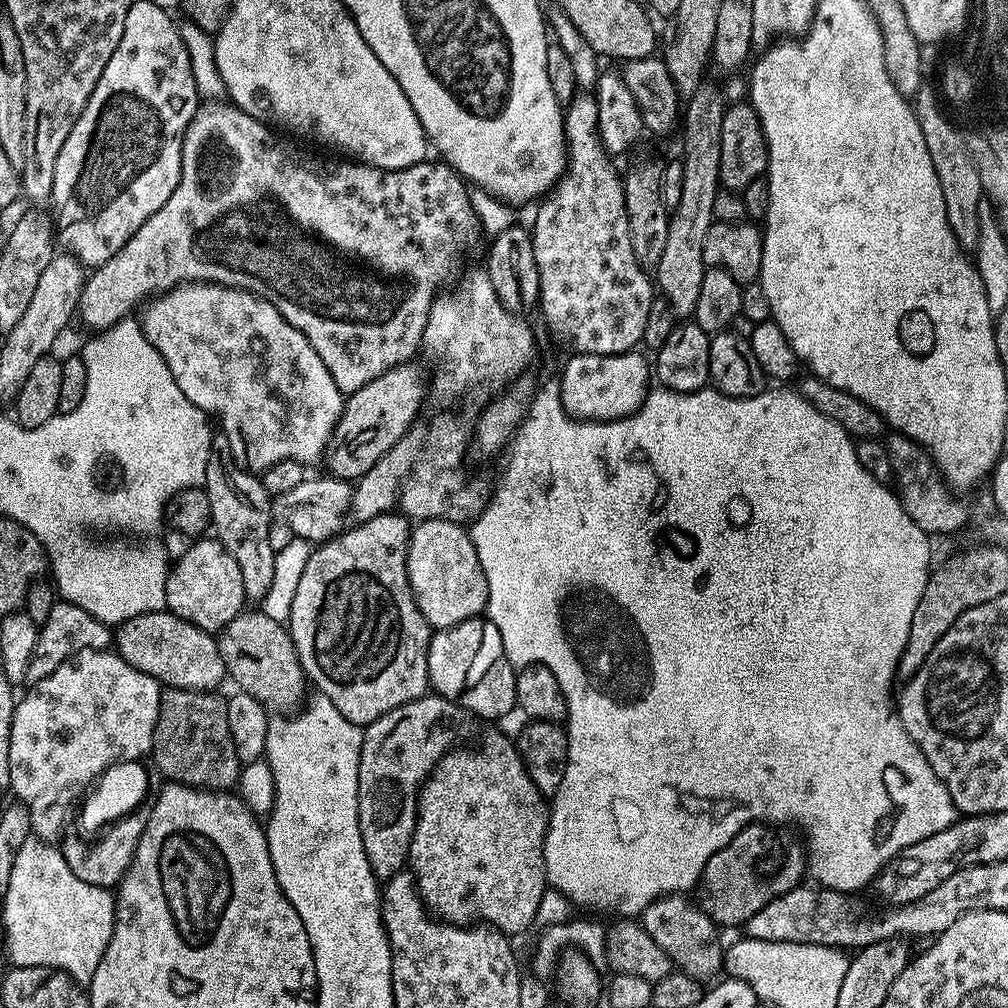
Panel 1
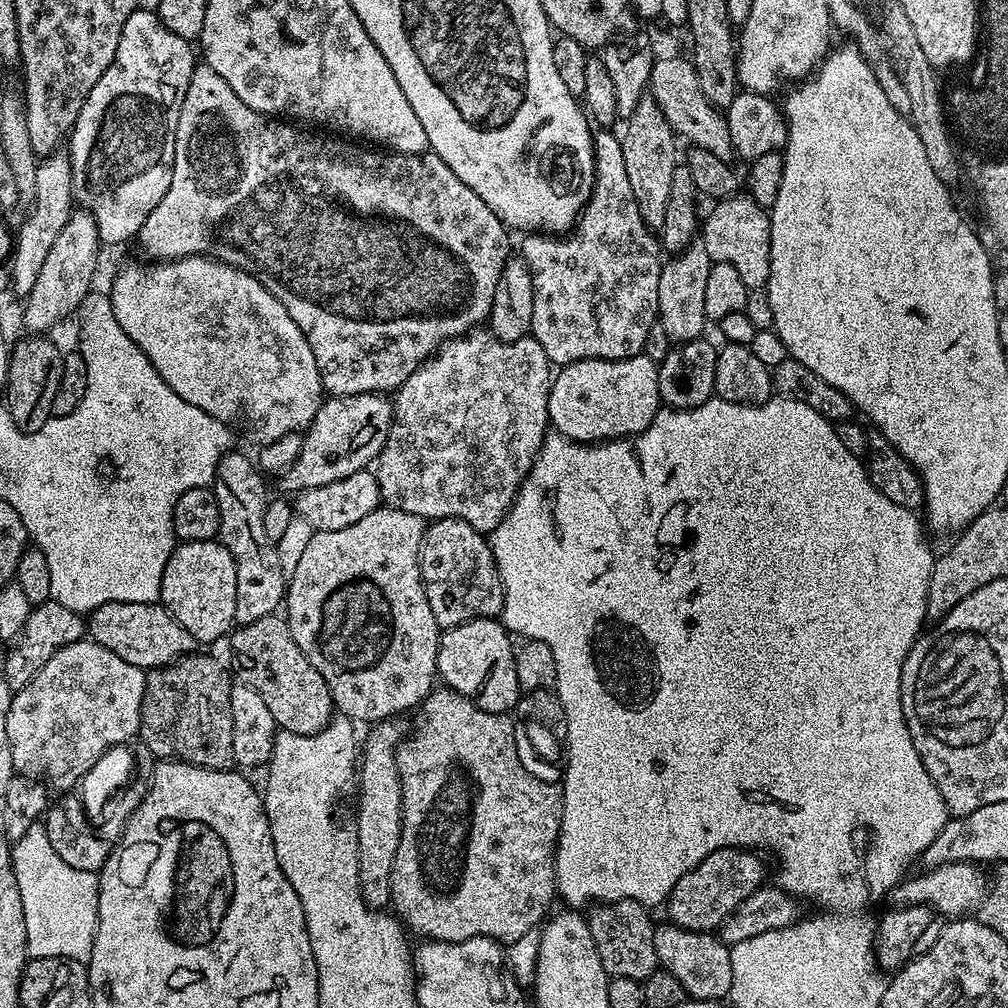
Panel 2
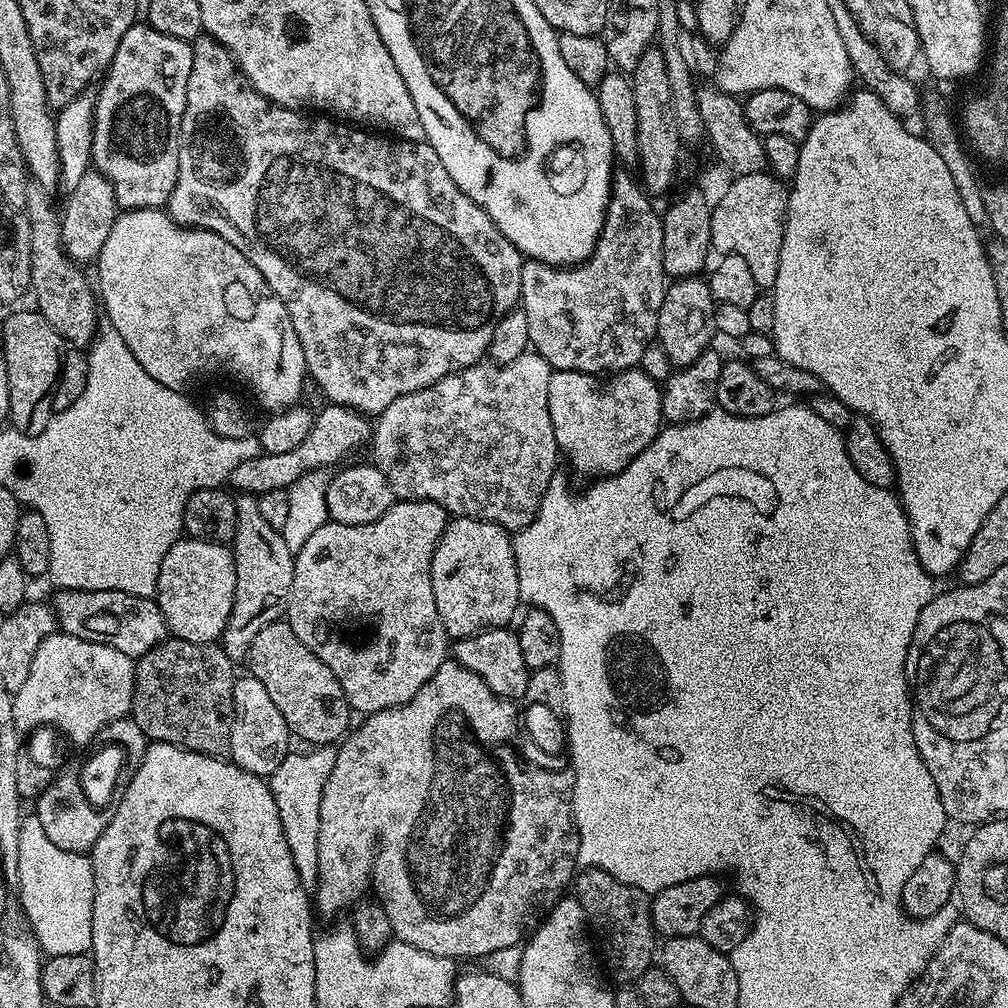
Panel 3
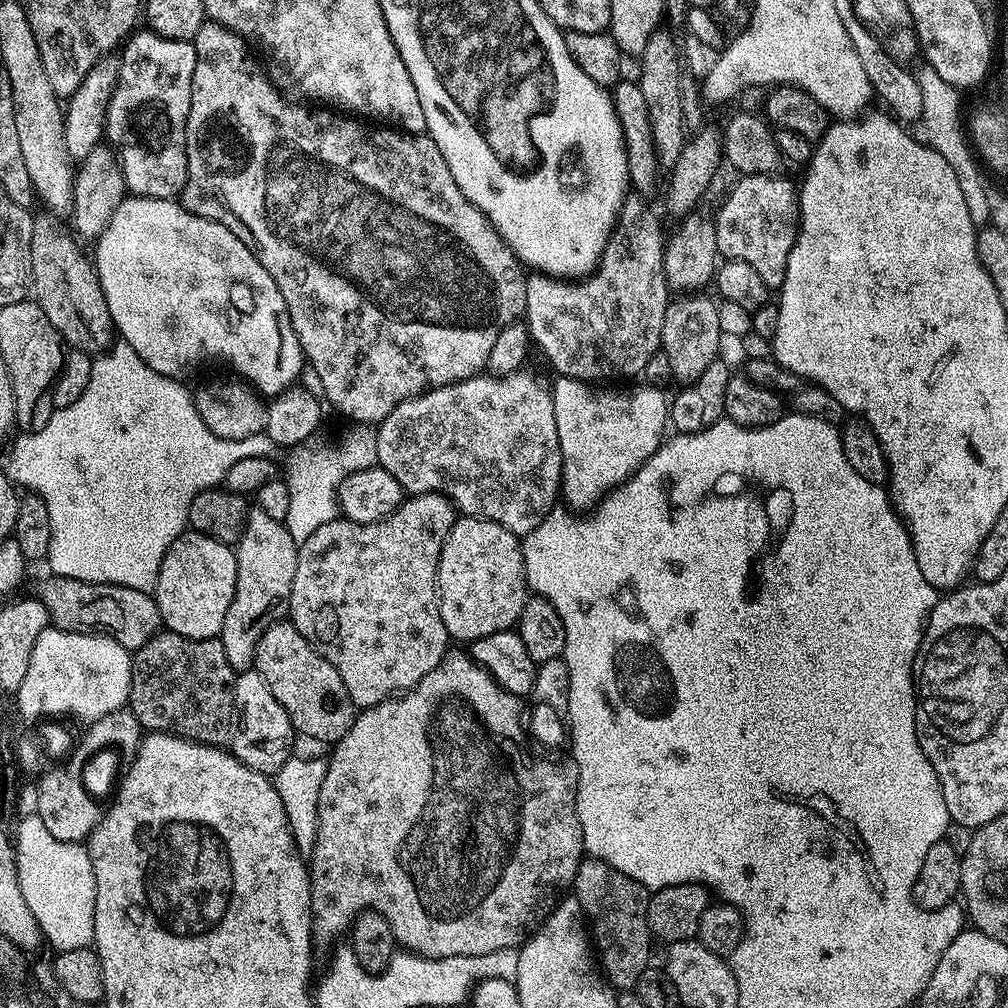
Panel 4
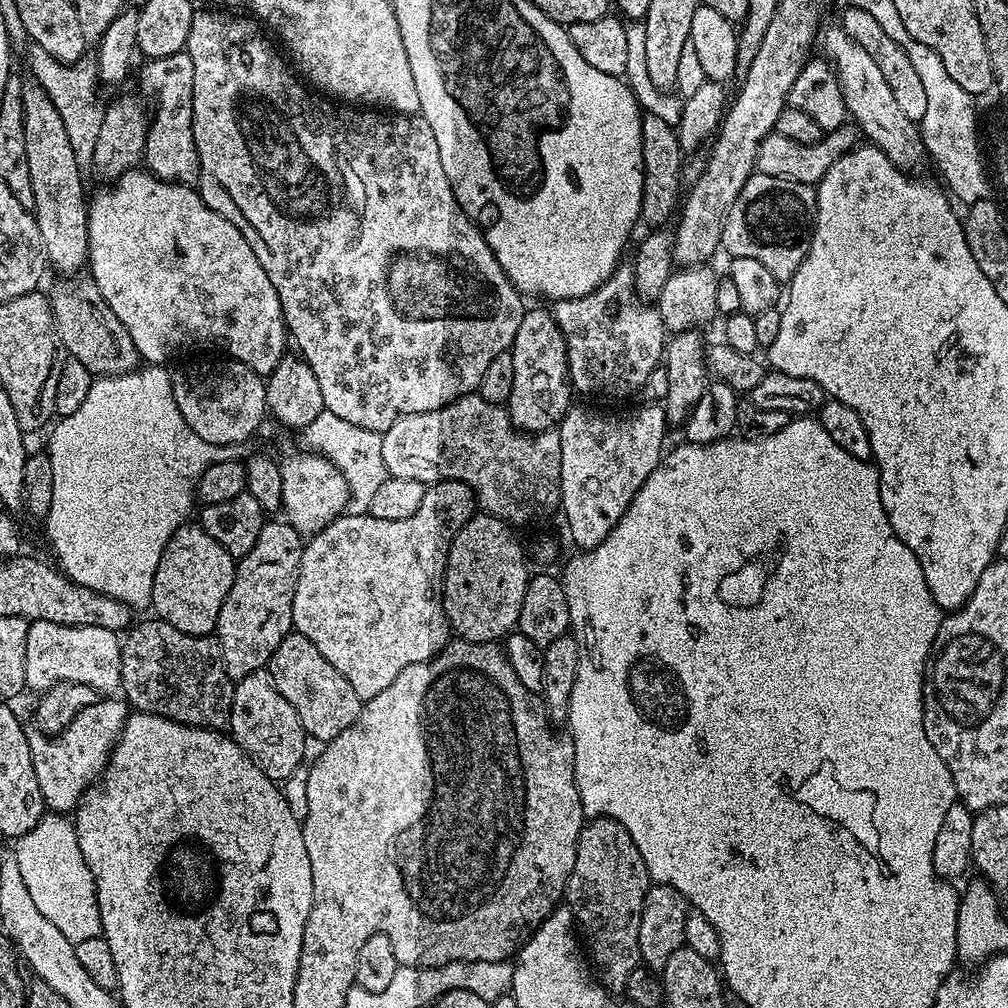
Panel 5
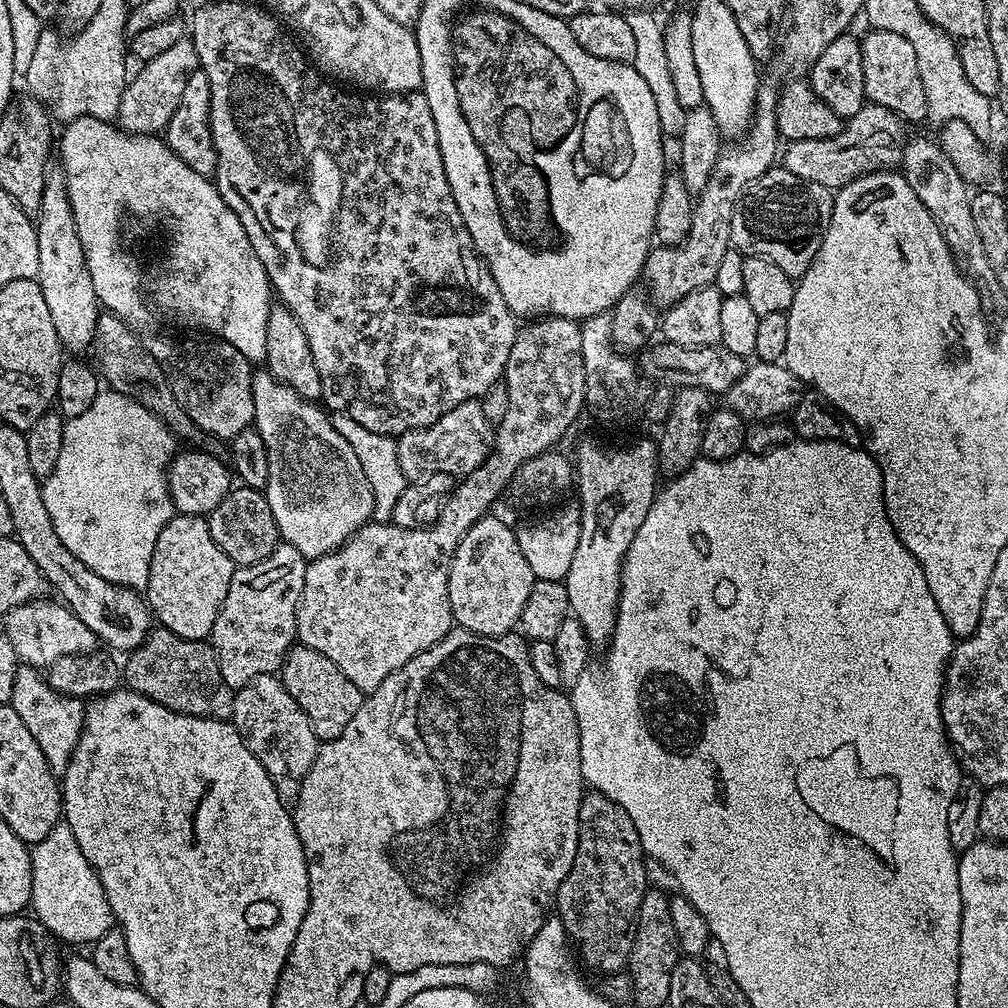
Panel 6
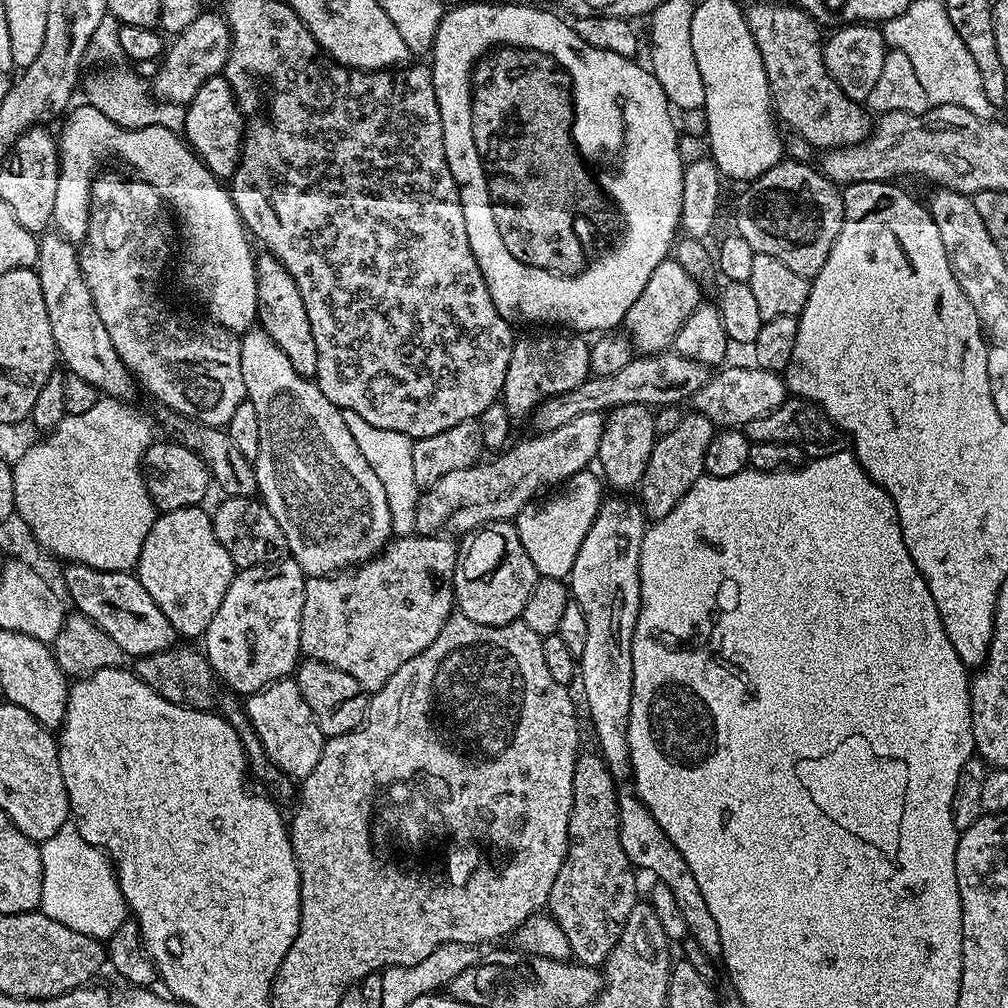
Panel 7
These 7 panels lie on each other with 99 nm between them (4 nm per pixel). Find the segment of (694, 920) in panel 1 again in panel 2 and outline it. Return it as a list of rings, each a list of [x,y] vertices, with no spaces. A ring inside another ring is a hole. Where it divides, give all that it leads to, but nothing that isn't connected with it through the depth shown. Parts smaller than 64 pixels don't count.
[[[671,922],[657,923],[654,927],[656,963],[678,982],[682,982],[685,997],[693,1000],[723,1001],[732,985],[730,974],[730,948],[723,944],[719,935],[712,932],[686,930]]]

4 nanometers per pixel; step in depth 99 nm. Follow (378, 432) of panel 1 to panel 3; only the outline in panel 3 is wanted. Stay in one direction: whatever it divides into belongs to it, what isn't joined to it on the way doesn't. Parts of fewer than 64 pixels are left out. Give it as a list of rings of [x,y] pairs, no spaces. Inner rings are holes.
[[[329,403],[327,406],[324,407],[328,407],[328,408],[324,408],[321,410],[321,412],[317,411],[315,413],[314,419],[312,421],[312,429],[310,430],[310,434],[306,434],[306,439],[302,441],[302,446],[294,446],[294,450],[290,450],[286,454],[270,454],[269,452],[264,452],[261,455],[255,456],[254,458],[250,458],[246,462],[240,463],[239,466],[234,466],[234,470],[228,474],[228,484],[231,485],[231,487],[235,489],[237,493],[247,494],[255,497],[261,496],[262,494],[266,494],[270,490],[282,490],[283,488],[288,489],[290,485],[292,485],[294,482],[298,482],[299,480],[301,480],[302,477],[307,475],[308,472],[320,472],[321,470],[325,470],[324,468],[330,467],[331,464],[337,463],[336,465],[339,465],[341,462],[344,462],[344,461],[339,462],[339,460],[346,459],[347,456],[350,455],[351,452],[355,450],[355,448],[360,448],[363,446],[363,444],[365,447],[365,445],[369,443],[370,420],[369,417],[365,415],[365,413],[356,412],[355,410],[353,410],[353,408],[344,408],[342,407],[341,404]]]

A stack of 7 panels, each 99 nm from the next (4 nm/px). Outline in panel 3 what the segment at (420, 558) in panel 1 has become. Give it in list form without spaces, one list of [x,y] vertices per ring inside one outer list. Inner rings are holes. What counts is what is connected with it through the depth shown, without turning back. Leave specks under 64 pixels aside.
[[[457,516],[449,519],[444,528],[442,538],[434,550],[432,559],[432,585],[434,586],[434,602],[438,605],[438,618],[442,618],[442,626],[448,631],[449,637],[459,638],[461,636],[477,636],[479,632],[486,632],[490,628],[508,628],[511,620],[517,619],[516,607],[521,607],[520,591],[518,590],[518,566],[514,562],[514,550],[512,549],[512,536],[509,529],[500,524],[492,524],[488,520],[475,520],[469,516]]]

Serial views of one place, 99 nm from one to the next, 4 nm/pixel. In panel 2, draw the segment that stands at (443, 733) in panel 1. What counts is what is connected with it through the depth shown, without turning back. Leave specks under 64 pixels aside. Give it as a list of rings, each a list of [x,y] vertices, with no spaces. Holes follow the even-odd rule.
[[[403,719],[382,720],[371,725],[372,733],[362,740],[362,755],[358,760],[358,784],[360,780],[360,809],[356,812],[354,835],[358,846],[358,882],[360,893],[369,908],[384,910],[392,899],[392,867],[402,834],[402,786],[400,771],[396,765],[396,750],[406,739]]]

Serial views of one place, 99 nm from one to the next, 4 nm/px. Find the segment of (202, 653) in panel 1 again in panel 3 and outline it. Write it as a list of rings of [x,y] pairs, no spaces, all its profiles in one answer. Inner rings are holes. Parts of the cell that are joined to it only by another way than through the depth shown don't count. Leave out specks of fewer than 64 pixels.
[[[60,590],[55,593],[59,631],[86,642],[110,646],[133,658],[145,656],[154,646],[169,639],[168,623],[151,596],[135,596],[122,590]]]

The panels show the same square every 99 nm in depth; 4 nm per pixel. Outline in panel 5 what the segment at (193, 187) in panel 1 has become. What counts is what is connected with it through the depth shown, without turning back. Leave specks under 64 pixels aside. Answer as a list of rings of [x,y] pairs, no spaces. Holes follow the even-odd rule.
[[[228,10],[223,11],[196,11],[194,22],[190,22],[190,38],[188,39],[188,47],[186,49],[188,60],[194,62],[192,129],[194,130],[194,144],[198,150],[198,160],[200,162],[198,191],[202,202],[206,202],[206,206],[210,206],[210,210],[222,214],[222,218],[226,218],[234,226],[238,226],[242,238],[246,238],[246,242],[250,242],[250,250],[254,250],[258,262],[262,262],[262,270],[266,270],[266,274],[278,294],[278,302],[282,306],[287,335],[290,337],[291,343],[292,340],[296,343],[295,351],[303,356],[306,363],[310,366],[310,370],[314,370],[314,378],[318,378],[318,386],[322,390],[322,402],[325,409],[338,414],[338,418],[344,419],[345,422],[354,422],[354,426],[362,426],[366,430],[382,434],[390,426],[394,426],[394,422],[398,422],[398,418],[402,418],[406,414],[426,414],[430,410],[438,410],[442,406],[453,404],[458,398],[473,395],[479,389],[482,376],[489,369],[490,362],[493,362],[494,358],[503,352],[511,349],[514,342],[514,334],[518,334],[518,326],[522,326],[522,318],[526,311],[526,300],[519,290],[508,281],[508,275],[504,273],[502,266],[498,266],[498,258],[494,258],[494,250],[490,250],[483,232],[477,228],[475,222],[465,214],[463,208],[457,202],[454,190],[450,186],[450,178],[446,178],[446,170],[442,170],[442,158],[438,158],[438,142],[434,138],[434,130],[430,130],[430,122],[426,122],[423,116],[419,114],[385,114],[380,110],[361,110],[356,106],[341,106],[339,103],[309,90],[302,83],[301,77],[290,67],[289,61],[283,55],[280,57],[276,53],[277,45],[275,43],[272,45],[264,37],[265,29],[255,19],[249,18],[244,14],[233,14]]]

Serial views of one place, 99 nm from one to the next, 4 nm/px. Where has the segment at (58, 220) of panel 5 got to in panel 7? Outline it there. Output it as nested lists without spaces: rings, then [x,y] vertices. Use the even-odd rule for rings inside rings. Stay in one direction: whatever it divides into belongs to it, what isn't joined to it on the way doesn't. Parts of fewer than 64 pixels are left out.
[[[55,230],[43,233],[39,237],[39,242],[40,256],[36,260],[36,268],[40,273],[42,294],[46,298],[46,314],[50,314],[59,361],[71,375],[82,378],[84,382],[90,382],[90,386],[94,386],[97,392],[105,397],[131,401],[130,398],[135,394],[136,388],[138,390],[137,381],[122,362],[122,358],[118,358],[118,350],[114,350],[114,342],[110,342],[110,334],[106,334],[106,326],[102,326],[102,318],[98,318],[98,310],[90,296],[90,286],[86,286],[86,278],[80,269],[80,253],[77,245],[71,244]]]

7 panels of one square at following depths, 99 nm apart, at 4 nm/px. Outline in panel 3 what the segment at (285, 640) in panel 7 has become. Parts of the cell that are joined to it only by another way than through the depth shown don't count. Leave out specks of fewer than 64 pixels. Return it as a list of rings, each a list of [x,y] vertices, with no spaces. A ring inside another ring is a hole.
[[[240,494],[236,501],[236,537],[230,542],[234,566],[236,567],[236,589],[234,606],[224,627],[222,647],[233,662],[245,659],[250,642],[270,622],[281,619],[288,611],[288,591],[294,582],[294,553],[288,549],[284,535],[270,526],[258,514],[255,496]]]

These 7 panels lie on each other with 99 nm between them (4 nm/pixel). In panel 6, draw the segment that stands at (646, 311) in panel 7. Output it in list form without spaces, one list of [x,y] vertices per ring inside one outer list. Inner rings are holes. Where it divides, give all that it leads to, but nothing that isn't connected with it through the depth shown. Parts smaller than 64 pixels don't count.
[[[761,79],[757,86],[756,105],[752,112],[752,121],[748,125],[747,131],[729,146],[721,147],[718,162],[714,162],[714,170],[710,170],[710,179],[706,182],[704,189],[695,197],[692,206],[692,221],[690,222],[690,234],[675,246],[656,246],[649,251],[648,261],[644,263],[646,280],[648,276],[647,291],[651,299],[655,301],[661,309],[667,310],[672,305],[678,303],[686,294],[690,294],[699,288],[706,288],[716,283],[718,266],[722,263],[722,254],[731,245],[730,222],[734,218],[734,206],[740,201],[740,196],[749,184],[753,184],[758,178],[766,175],[777,163],[778,148],[776,152],[776,140],[778,133],[776,130],[776,107],[780,97],[781,85],[775,84],[772,80]]]

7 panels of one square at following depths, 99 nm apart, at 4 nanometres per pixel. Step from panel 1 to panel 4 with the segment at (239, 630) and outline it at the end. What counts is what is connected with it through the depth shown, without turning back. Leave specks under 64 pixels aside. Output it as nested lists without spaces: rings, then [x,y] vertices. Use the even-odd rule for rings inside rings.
[[[285,618],[262,634],[262,638],[256,647],[255,671],[266,678],[266,686],[270,686],[270,694],[278,698],[278,706],[286,710],[293,729],[312,740],[321,740],[327,746],[335,745],[350,730],[350,726],[356,721],[358,709],[352,703],[350,694],[334,666],[322,658],[302,638],[302,634],[291,622]]]

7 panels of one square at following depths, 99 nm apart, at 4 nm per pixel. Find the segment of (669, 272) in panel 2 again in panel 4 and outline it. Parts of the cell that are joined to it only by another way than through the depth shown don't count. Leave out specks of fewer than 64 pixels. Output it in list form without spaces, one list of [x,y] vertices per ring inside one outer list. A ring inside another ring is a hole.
[[[684,294],[679,298],[673,299],[666,310],[666,318],[662,322],[662,338],[660,339],[661,349],[670,360],[670,370],[673,377],[681,385],[692,384],[702,375],[702,370],[710,366],[721,355],[720,340],[722,333],[718,324],[718,310],[716,309],[717,301],[711,300],[708,294]]]

